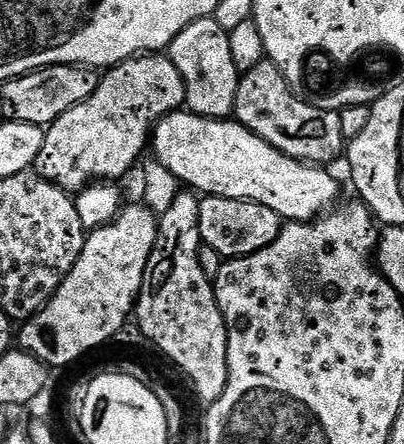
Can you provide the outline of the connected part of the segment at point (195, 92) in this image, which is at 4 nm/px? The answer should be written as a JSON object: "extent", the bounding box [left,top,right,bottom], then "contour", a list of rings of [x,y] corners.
{"extent":[169,17,241,119],"contour":[[[214,17],[193,21],[177,33],[169,48],[169,58],[181,73],[187,90],[186,110],[205,119],[225,119],[235,114],[235,98],[241,73],[233,65],[229,49],[229,32],[217,25]]]}

